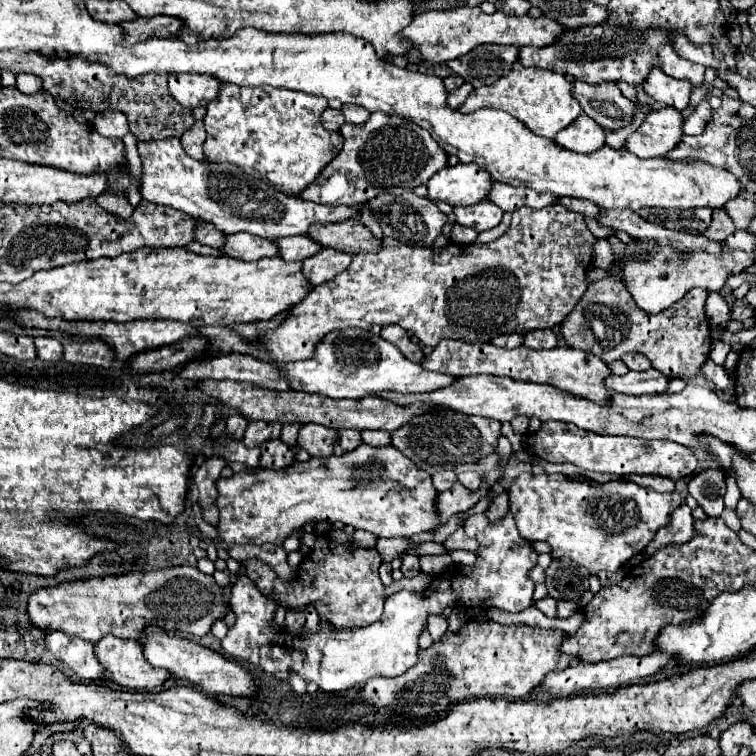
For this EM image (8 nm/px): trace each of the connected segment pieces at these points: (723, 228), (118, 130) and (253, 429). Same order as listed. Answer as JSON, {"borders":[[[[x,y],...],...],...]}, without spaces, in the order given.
{"borders":[[[[714,210],[712,214],[712,224],[706,232],[702,232],[702,236],[716,240],[716,242],[724,242],[730,234],[734,234],[734,224],[732,218],[728,218],[728,214],[724,210]]],[[[116,110],[98,112],[96,118],[94,118],[94,128],[104,138],[122,138],[122,136],[126,136],[130,132],[126,116],[116,112]]],[[[250,422],[248,428],[246,428],[246,434],[242,438],[242,442],[252,448],[252,446],[260,446],[262,442],[266,440],[272,440],[272,438],[280,438],[282,434],[282,422]]]]}

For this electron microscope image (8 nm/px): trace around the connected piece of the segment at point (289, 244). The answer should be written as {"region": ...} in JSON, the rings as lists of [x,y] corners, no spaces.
{"region":[[[288,236],[288,238],[272,240],[272,242],[278,246],[280,258],[284,260],[306,260],[320,250],[320,246],[312,242],[312,238],[308,236]]]}

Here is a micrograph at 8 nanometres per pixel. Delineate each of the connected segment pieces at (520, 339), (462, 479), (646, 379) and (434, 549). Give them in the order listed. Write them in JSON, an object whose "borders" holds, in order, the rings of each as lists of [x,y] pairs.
{"borders":[[[[504,334],[498,338],[492,338],[492,342],[502,348],[516,348],[516,346],[524,344],[524,334]]],[[[460,472],[458,482],[464,484],[468,490],[478,490],[480,486],[480,474],[478,472]]],[[[650,368],[646,372],[628,372],[624,376],[610,374],[610,376],[606,376],[604,384],[612,392],[640,396],[640,394],[660,394],[660,392],[664,392],[668,388],[668,378],[664,374],[660,374],[658,370]]],[[[424,542],[420,544],[418,547],[407,551],[405,554],[422,556],[422,555],[442,555],[446,553],[448,553],[448,551],[445,550],[442,544],[434,542]]]]}

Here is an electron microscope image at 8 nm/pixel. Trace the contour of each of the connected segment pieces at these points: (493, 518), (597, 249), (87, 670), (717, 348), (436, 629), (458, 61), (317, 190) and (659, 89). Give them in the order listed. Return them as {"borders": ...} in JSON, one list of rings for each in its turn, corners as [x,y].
{"borders":[[[[500,494],[500,496],[492,498],[486,516],[490,522],[498,522],[500,518],[504,518],[506,512],[508,512],[508,494]]],[[[598,238],[594,246],[592,265],[607,270],[613,262],[613,252],[606,248],[606,240]]],[[[50,630],[46,632],[46,648],[80,680],[100,680],[104,676],[104,666],[94,654],[94,644],[88,640]]],[[[714,342],[712,346],[712,352],[710,352],[710,360],[718,366],[724,366],[724,360],[730,352],[730,344],[724,344],[724,342]]],[[[430,615],[428,617],[427,628],[432,639],[434,641],[439,641],[447,631],[448,622],[443,615]]],[[[478,46],[476,50],[446,62],[454,74],[460,74],[474,88],[496,82],[512,70],[512,64],[518,60],[516,46]]],[[[374,112],[366,124],[344,124],[344,150],[316,176],[312,186],[300,192],[302,200],[330,206],[358,206],[376,194],[404,194],[426,184],[430,176],[448,164],[448,156],[428,130],[384,112]]],[[[652,70],[652,74],[648,76],[648,82],[644,82],[642,88],[654,100],[664,102],[676,110],[684,110],[690,102],[690,92],[694,86],[688,80],[670,78],[662,74],[662,70]]]]}

